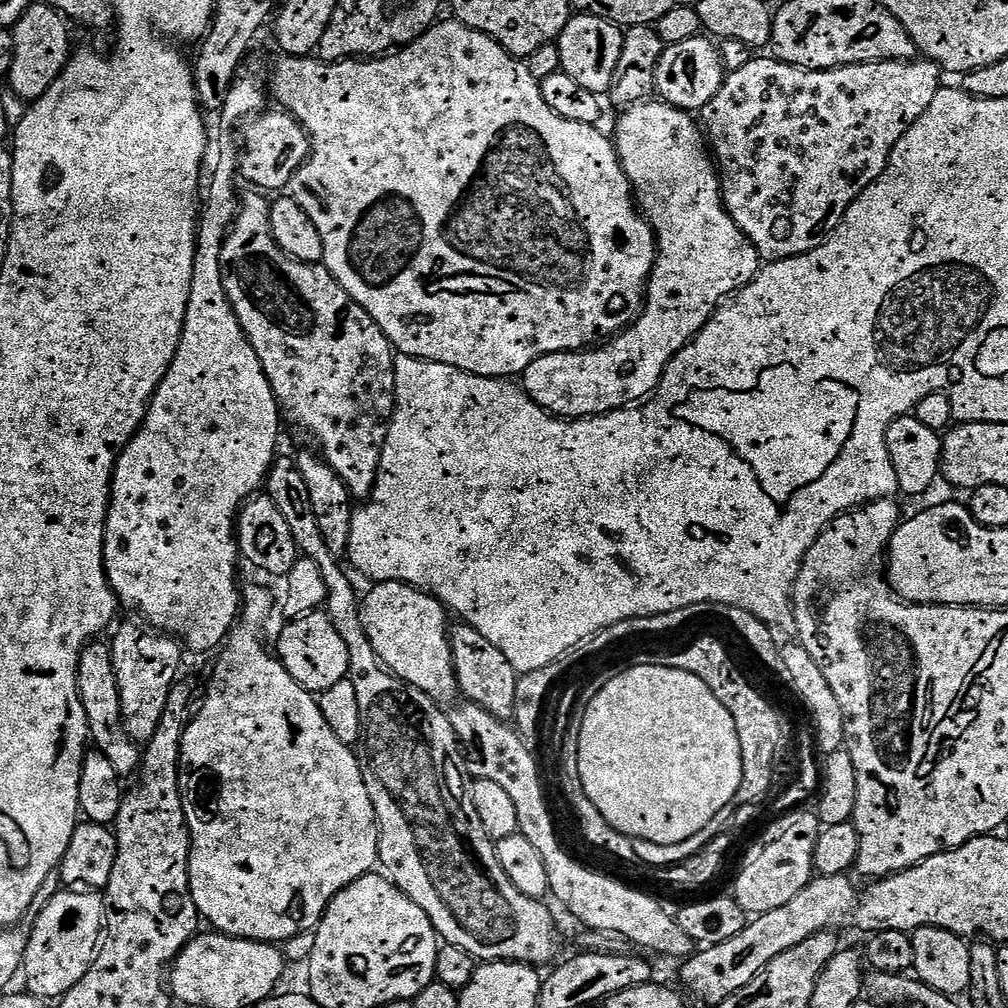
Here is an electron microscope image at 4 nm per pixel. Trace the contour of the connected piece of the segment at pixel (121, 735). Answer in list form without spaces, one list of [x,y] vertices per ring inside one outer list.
[[[93,642],[84,647],[78,664],[78,690],[82,698],[82,706],[88,719],[88,734],[91,743],[106,758],[110,758],[110,766],[122,778],[135,773],[142,763],[142,748],[133,740],[124,725],[122,714],[122,698],[118,690],[118,678],[114,674],[114,658],[111,647],[104,642]]]

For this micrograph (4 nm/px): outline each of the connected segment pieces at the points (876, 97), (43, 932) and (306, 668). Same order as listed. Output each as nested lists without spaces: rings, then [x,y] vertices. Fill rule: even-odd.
[[[754,58],[746,62],[746,66],[725,75],[724,84],[718,90],[718,94],[714,94],[714,98],[706,107],[699,109],[698,120],[715,163],[722,173],[720,187],[724,194],[725,207],[765,261],[785,260],[822,246],[822,242],[827,240],[832,231],[840,225],[848,207],[860,197],[860,192],[869,188],[886,170],[890,154],[894,146],[898,146],[902,134],[906,134],[912,123],[922,118],[922,114],[926,114],[926,106],[934,102],[934,94],[938,94],[942,86],[940,76],[942,77],[940,65],[929,58],[871,60],[865,64],[847,64],[841,68],[800,68],[797,64],[787,64],[775,58],[769,60]]]
[[[62,890],[54,898],[50,898],[50,906],[37,913],[36,926],[30,930],[28,949],[24,955],[22,969],[23,979],[28,979],[27,991],[33,996],[42,996],[52,1002],[65,996],[69,990],[90,970],[96,960],[96,954],[102,944],[106,932],[106,900],[96,890]]]
[[[327,611],[311,612],[308,616],[301,616],[285,625],[280,632],[278,659],[286,666],[294,682],[302,685],[307,692],[319,694],[346,679],[350,666],[350,650],[346,650],[346,642]]]

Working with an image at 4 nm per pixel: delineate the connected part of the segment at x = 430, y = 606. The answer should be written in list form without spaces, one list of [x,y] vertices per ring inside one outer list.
[[[381,580],[371,585],[372,589],[362,600],[364,629],[374,646],[379,663],[388,671],[402,678],[410,686],[422,690],[429,698],[437,702],[452,700],[458,696],[456,681],[456,663],[452,660],[452,641],[450,639],[449,613],[443,604],[430,592],[404,584],[400,580]]]

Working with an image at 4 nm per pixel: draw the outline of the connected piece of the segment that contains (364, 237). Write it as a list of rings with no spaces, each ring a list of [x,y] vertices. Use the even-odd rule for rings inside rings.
[[[449,18],[445,24],[437,22],[427,28],[414,43],[406,44],[399,50],[393,50],[375,58],[353,58],[329,62],[312,56],[284,56],[281,61],[281,64],[276,68],[276,77],[273,75],[270,80],[271,95],[275,99],[276,96],[280,99],[279,107],[283,111],[289,112],[304,127],[308,132],[309,140],[312,141],[312,150],[308,161],[296,171],[296,176],[290,185],[290,195],[298,202],[298,206],[302,206],[302,210],[306,210],[306,214],[314,222],[318,234],[322,234],[322,246],[324,247],[322,263],[324,267],[328,268],[332,277],[352,295],[354,302],[361,304],[374,318],[374,322],[378,322],[378,326],[384,331],[386,338],[399,355],[413,356],[419,360],[429,360],[430,362],[442,362],[446,366],[466,370],[475,376],[516,378],[524,373],[534,361],[546,354],[587,350],[623,332],[628,325],[640,317],[644,310],[648,279],[651,278],[652,268],[656,265],[658,241],[651,224],[638,211],[632,191],[632,182],[620,164],[620,156],[616,153],[615,143],[609,137],[607,140],[599,132],[601,130],[599,127],[582,122],[570,122],[566,118],[554,114],[554,110],[550,110],[550,106],[546,106],[546,98],[542,98],[540,81],[532,73],[531,67],[523,59],[510,55],[497,40],[492,40],[484,32],[467,28],[455,18]]]

